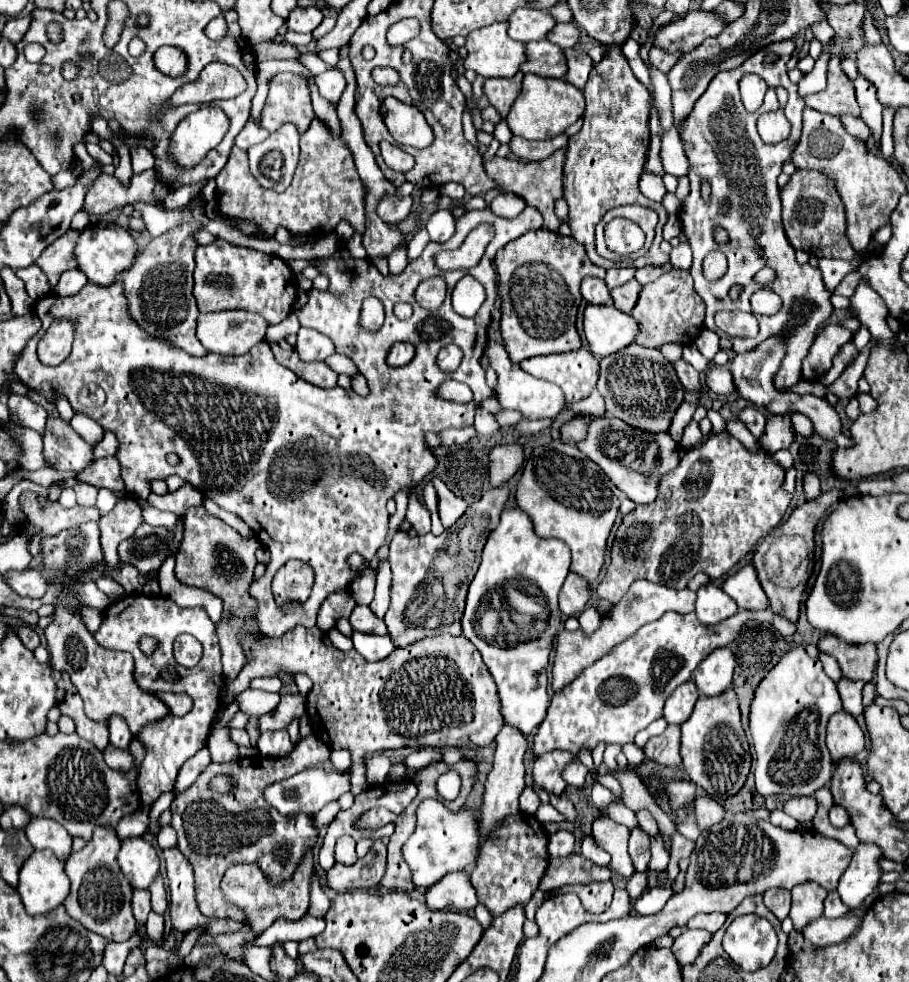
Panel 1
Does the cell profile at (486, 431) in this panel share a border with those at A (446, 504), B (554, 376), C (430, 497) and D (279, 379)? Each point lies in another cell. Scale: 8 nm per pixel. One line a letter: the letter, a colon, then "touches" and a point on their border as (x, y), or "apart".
A: apart
B: apart
C: apart
D: touches (475, 415)

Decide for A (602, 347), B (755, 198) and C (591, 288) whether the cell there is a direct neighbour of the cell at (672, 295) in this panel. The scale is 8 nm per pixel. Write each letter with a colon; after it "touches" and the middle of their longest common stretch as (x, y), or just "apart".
A: touches (638, 324)
B: touches (699, 295)
C: apart

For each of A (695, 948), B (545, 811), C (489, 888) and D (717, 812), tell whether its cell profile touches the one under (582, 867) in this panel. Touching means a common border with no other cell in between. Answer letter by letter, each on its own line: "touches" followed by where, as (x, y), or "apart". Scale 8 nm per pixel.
A: apart
B: apart
C: touches (543, 874)
D: apart

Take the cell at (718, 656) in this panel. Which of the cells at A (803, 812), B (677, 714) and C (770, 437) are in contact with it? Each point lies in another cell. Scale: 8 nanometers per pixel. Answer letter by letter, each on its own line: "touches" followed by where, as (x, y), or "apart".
A: apart
B: touches (696, 687)
C: apart

